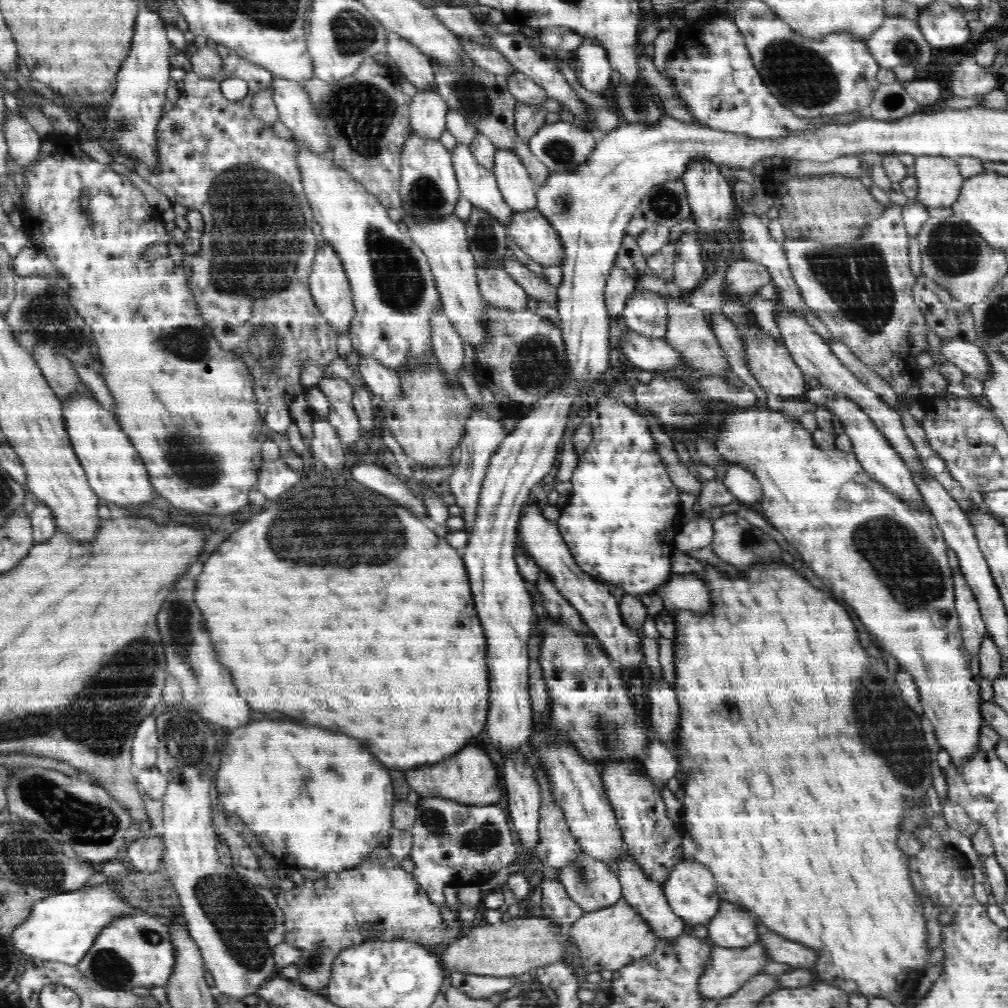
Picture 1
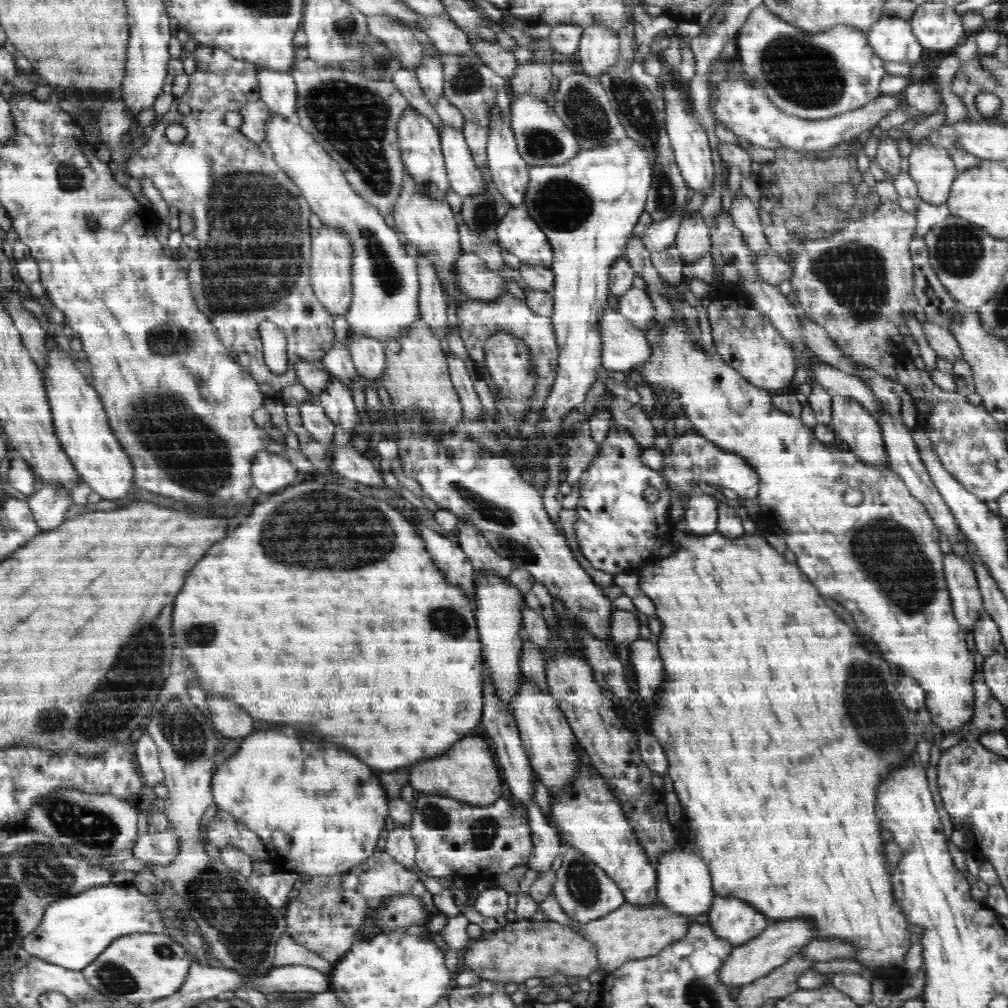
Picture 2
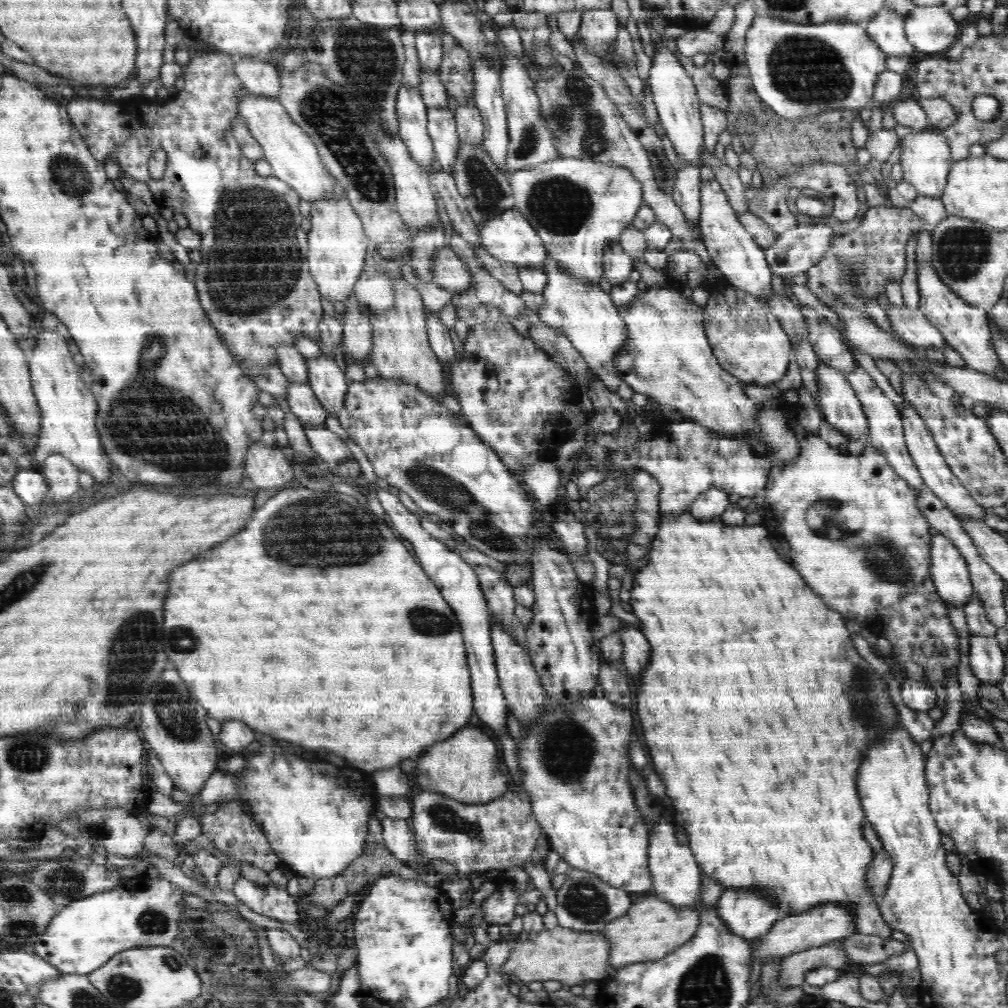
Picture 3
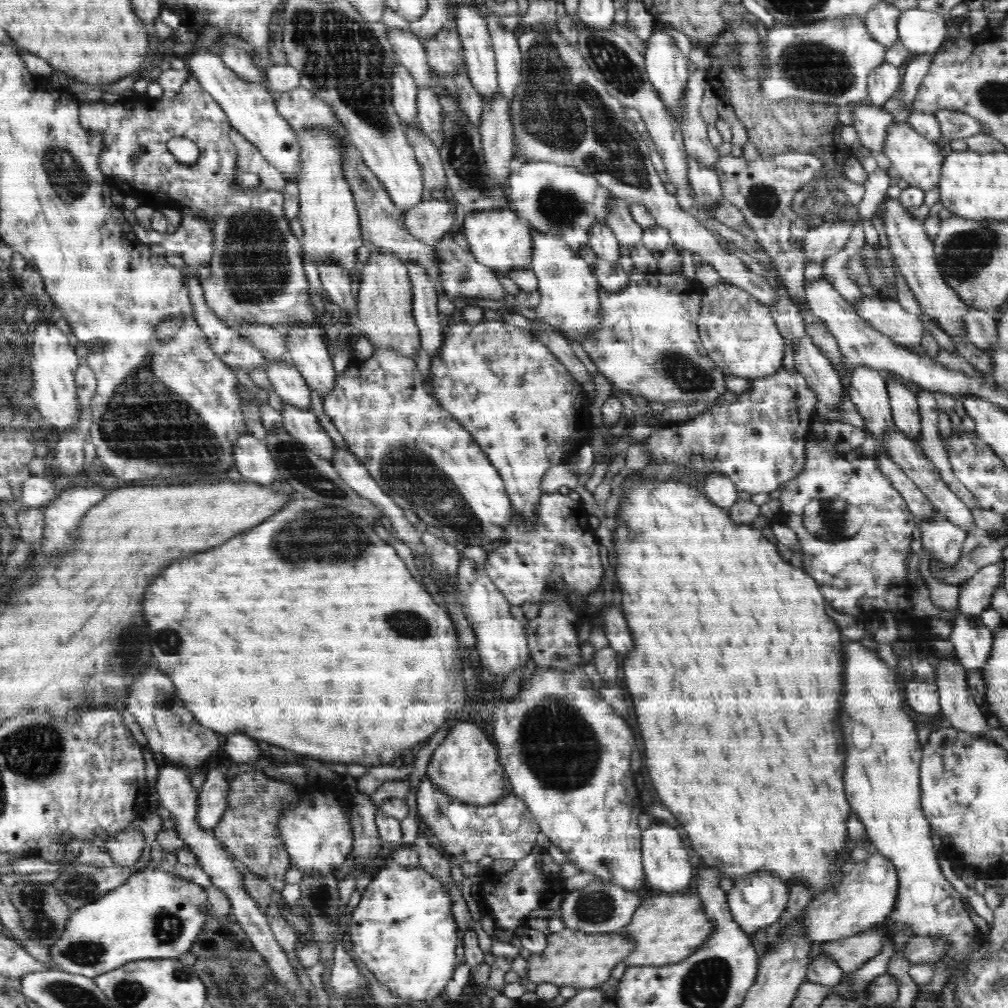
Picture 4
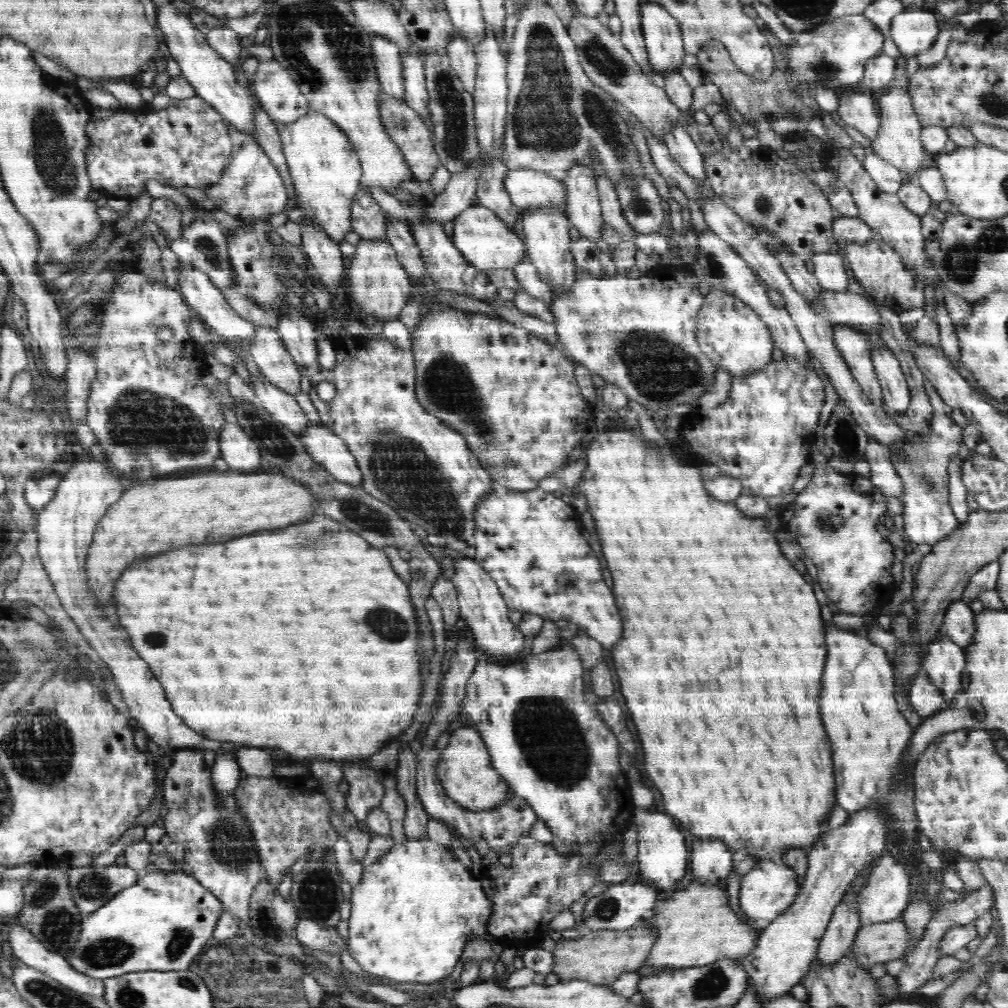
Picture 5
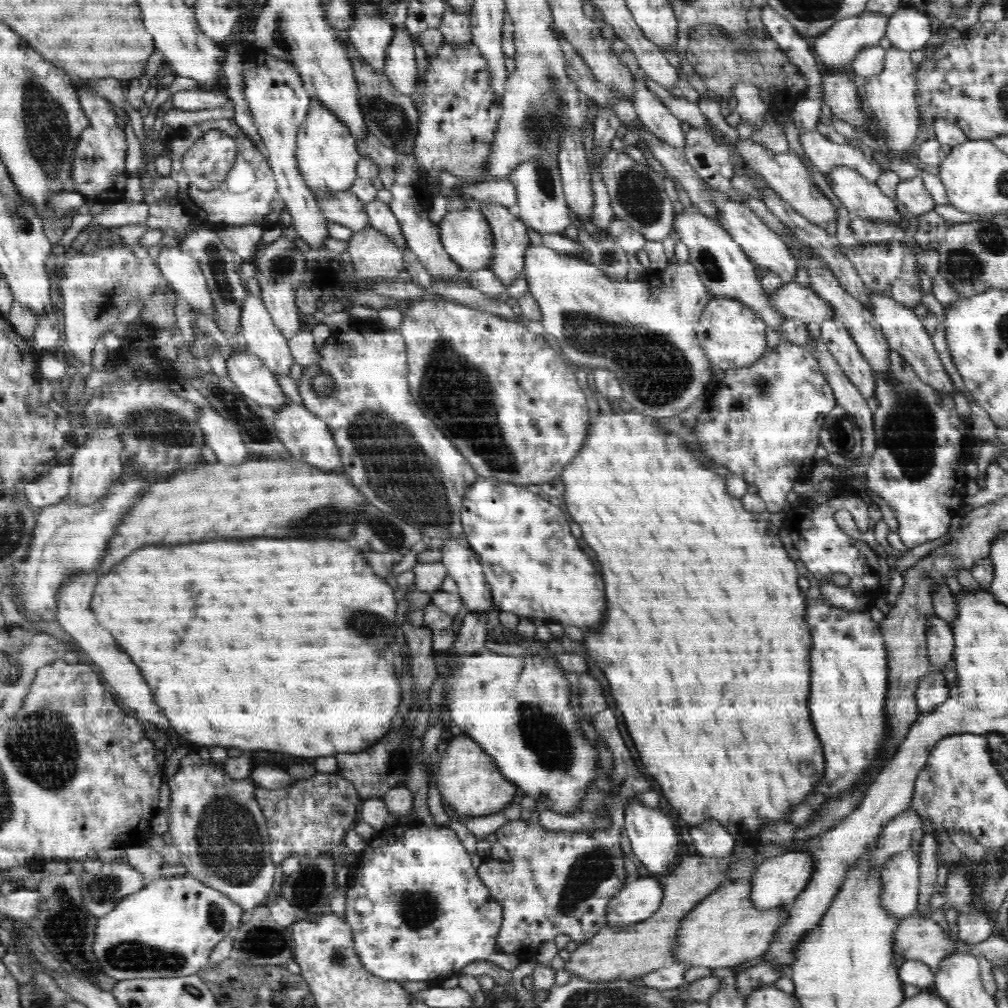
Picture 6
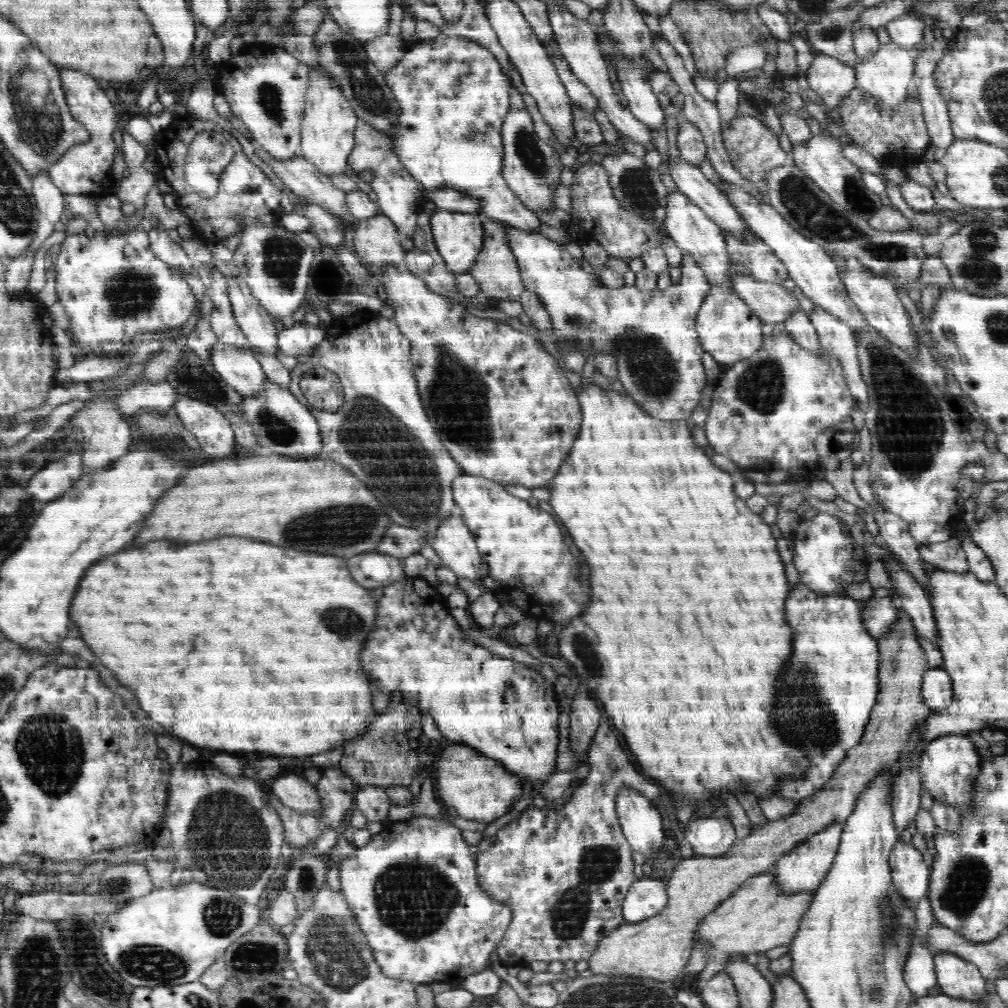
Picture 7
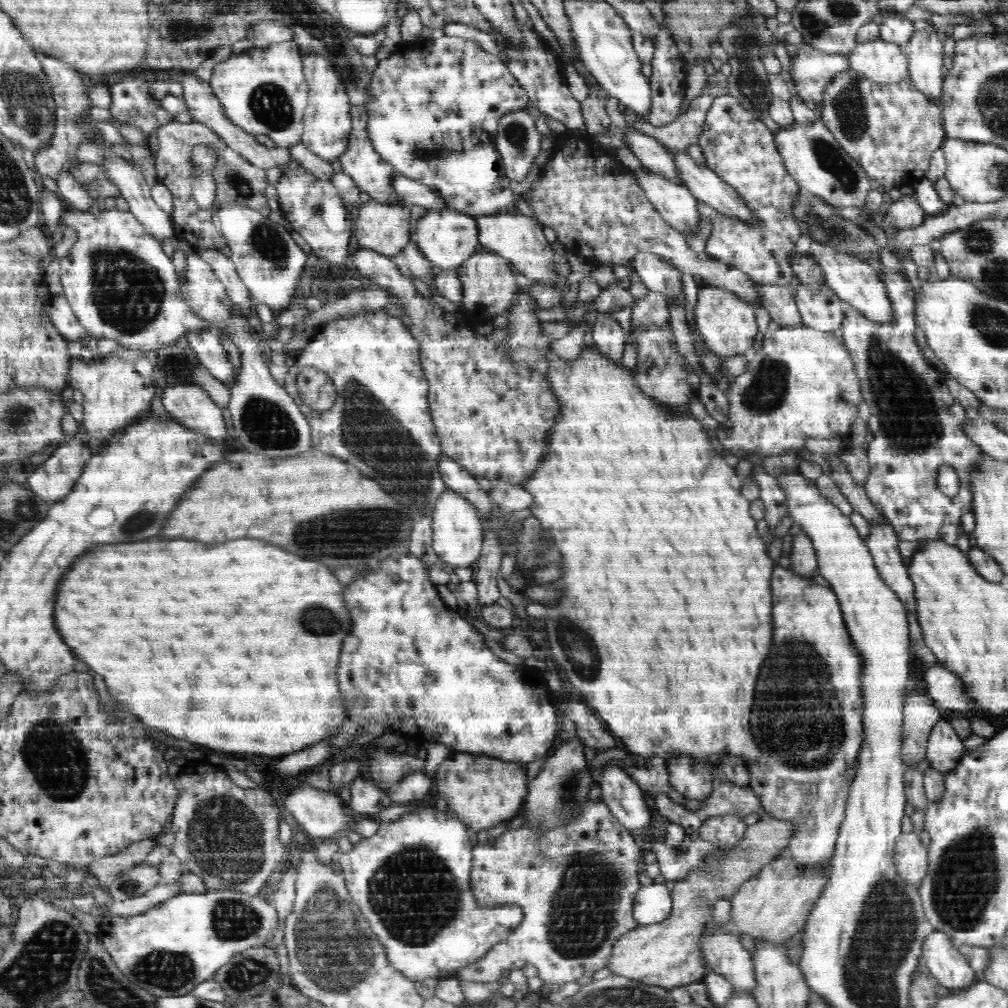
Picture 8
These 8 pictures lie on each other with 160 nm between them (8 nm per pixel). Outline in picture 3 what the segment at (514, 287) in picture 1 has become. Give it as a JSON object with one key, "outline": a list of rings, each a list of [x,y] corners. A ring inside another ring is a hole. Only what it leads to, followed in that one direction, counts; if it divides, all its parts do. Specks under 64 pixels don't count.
{"outline":[[[450,246],[436,252],[436,262],[431,268],[431,282],[440,288],[459,293],[471,287],[472,277],[466,263],[454,254]]]}

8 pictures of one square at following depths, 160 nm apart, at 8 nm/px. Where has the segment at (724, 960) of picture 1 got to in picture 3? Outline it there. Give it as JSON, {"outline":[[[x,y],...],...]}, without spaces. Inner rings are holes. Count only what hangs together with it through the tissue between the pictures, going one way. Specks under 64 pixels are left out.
{"outline":[[[824,903],[822,906],[811,908],[811,910],[789,914],[777,920],[764,936],[758,938],[760,943],[756,950],[754,949],[755,941],[750,941],[752,958],[761,960],[764,964],[768,959],[786,958],[788,955],[794,955],[797,952],[819,947],[832,941],[840,941],[842,938],[848,938],[856,933],[856,923],[853,922],[848,907],[842,907],[838,903]]]}

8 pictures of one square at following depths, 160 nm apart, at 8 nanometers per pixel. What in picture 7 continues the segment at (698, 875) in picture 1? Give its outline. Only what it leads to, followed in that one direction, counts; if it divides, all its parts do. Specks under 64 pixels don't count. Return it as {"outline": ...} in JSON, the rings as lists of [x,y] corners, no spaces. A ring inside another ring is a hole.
{"outline":[[[622,787],[616,795],[615,811],[632,850],[642,852],[646,858],[662,852],[662,814],[651,799],[632,788]]]}

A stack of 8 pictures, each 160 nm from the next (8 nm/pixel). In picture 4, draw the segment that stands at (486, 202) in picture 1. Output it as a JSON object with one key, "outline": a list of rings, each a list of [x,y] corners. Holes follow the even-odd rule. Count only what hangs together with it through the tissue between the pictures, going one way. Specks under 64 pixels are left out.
{"outline":[[[419,88],[416,99],[417,127],[422,130],[437,149],[444,144],[444,133],[442,133],[442,109],[436,95],[428,88]]]}

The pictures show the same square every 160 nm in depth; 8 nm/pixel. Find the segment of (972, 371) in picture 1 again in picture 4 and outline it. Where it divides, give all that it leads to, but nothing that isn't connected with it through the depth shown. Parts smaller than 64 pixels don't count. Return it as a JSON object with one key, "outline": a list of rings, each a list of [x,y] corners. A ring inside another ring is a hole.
{"outline":[[[864,296],[853,305],[853,309],[870,326],[888,335],[897,344],[918,345],[927,334],[926,321],[907,312],[896,300]]]}

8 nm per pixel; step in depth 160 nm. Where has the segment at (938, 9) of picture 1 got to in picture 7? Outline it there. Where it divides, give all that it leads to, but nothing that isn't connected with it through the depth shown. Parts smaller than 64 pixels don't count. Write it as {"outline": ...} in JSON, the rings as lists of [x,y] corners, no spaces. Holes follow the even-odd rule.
{"outline":[[[906,12],[885,24],[885,27],[892,43],[901,47],[914,47],[922,40],[925,23],[919,15]]]}

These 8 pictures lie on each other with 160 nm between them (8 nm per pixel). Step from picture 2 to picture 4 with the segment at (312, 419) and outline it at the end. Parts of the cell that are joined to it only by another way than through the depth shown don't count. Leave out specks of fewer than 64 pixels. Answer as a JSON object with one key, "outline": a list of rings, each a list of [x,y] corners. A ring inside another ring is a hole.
{"outline":[[[267,359],[265,371],[273,390],[280,395],[284,403],[298,408],[311,408],[311,388],[290,361]]]}

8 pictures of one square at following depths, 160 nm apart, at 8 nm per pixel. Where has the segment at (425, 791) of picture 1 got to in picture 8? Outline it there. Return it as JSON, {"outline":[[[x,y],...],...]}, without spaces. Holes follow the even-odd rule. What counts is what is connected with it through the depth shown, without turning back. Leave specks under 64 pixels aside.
{"outline":[[[451,752],[438,766],[434,785],[439,796],[446,800],[448,810],[472,832],[487,831],[502,822],[510,821],[525,804],[528,792],[528,776],[522,764],[508,763],[484,755]]]}

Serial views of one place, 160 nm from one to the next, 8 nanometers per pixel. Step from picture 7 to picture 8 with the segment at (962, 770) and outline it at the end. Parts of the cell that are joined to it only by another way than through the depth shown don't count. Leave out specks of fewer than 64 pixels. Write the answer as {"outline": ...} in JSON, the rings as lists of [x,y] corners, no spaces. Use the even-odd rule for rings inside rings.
{"outline":[[[944,718],[936,722],[931,729],[925,758],[933,770],[940,771],[940,774],[946,776],[955,770],[970,749],[964,746],[964,740]]]}

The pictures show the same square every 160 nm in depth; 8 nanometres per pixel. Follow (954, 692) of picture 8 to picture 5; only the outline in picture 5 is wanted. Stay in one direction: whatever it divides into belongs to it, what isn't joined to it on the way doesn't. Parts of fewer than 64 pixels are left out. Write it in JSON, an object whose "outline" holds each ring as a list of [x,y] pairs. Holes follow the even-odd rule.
{"outline":[[[918,676],[912,681],[909,690],[909,701],[920,717],[935,715],[947,708],[947,700],[942,691],[932,684],[926,676]]]}

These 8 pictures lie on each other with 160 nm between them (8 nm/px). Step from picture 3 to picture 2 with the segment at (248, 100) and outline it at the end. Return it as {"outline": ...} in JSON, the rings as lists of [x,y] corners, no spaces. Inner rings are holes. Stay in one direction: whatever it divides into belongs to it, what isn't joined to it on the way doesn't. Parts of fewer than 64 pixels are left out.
{"outline":[[[276,112],[272,113],[272,120],[268,120],[268,130],[265,138],[268,147],[276,160],[276,165],[287,174],[300,189],[302,197],[307,200],[311,211],[317,214],[323,224],[338,231],[344,231],[352,243],[352,300],[345,319],[349,324],[349,332],[354,335],[366,335],[378,339],[386,344],[388,339],[399,339],[400,335],[410,330],[410,325],[420,318],[419,311],[419,273],[418,256],[412,258],[406,254],[404,246],[400,244],[399,233],[396,229],[386,226],[384,217],[378,208],[368,204],[366,200],[352,189],[344,176],[343,169],[324,151],[324,148],[314,141],[314,138],[304,131],[295,119],[284,119]]]}

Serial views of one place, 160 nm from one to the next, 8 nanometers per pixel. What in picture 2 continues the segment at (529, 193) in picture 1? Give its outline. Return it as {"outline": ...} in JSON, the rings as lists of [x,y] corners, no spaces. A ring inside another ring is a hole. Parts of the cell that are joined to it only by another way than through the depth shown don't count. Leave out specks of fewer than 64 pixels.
{"outline":[[[496,110],[491,114],[486,166],[501,196],[511,206],[522,205],[526,187],[530,182],[528,179],[530,166],[519,156],[510,122],[502,120],[501,114]]]}

